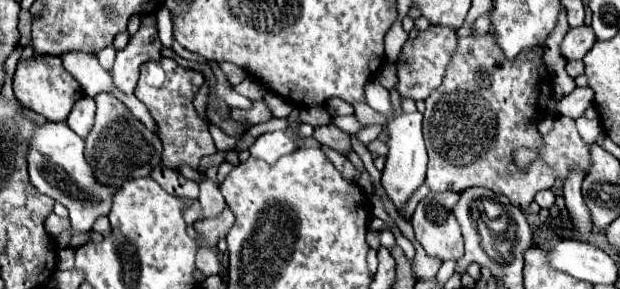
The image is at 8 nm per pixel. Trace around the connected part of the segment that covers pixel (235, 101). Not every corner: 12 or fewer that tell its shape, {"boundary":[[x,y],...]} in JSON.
{"boundary":[[213,63],[217,75],[217,97],[227,107],[249,109],[247,97],[233,91],[219,65]]}

